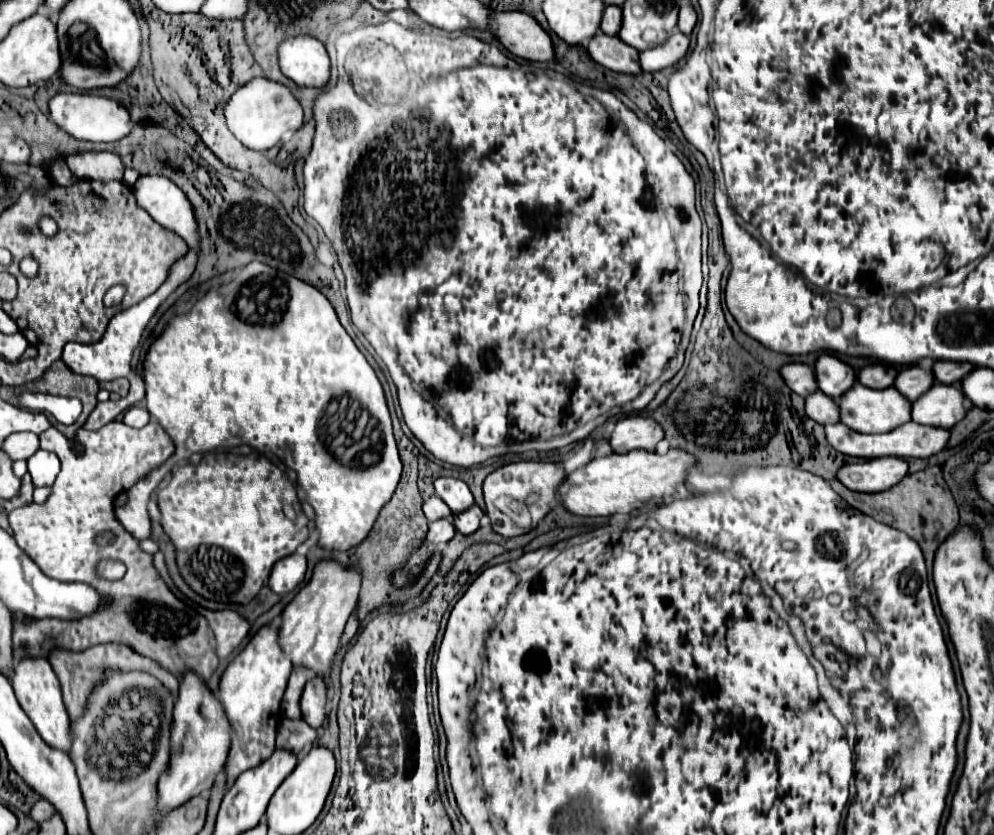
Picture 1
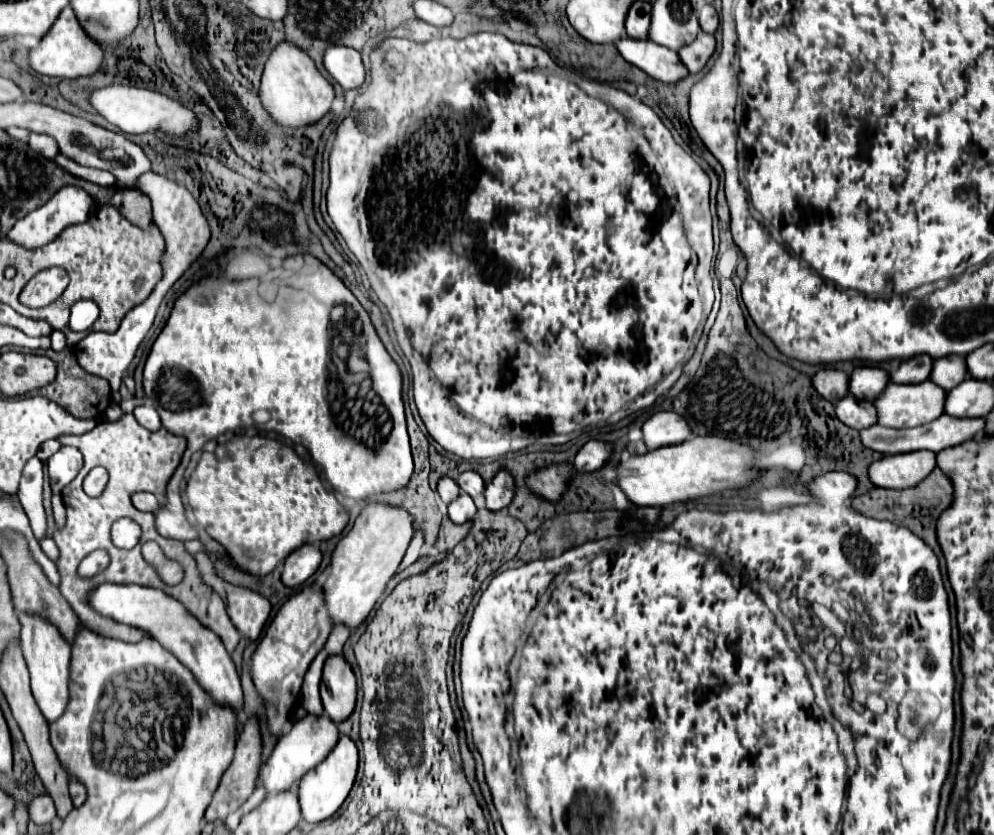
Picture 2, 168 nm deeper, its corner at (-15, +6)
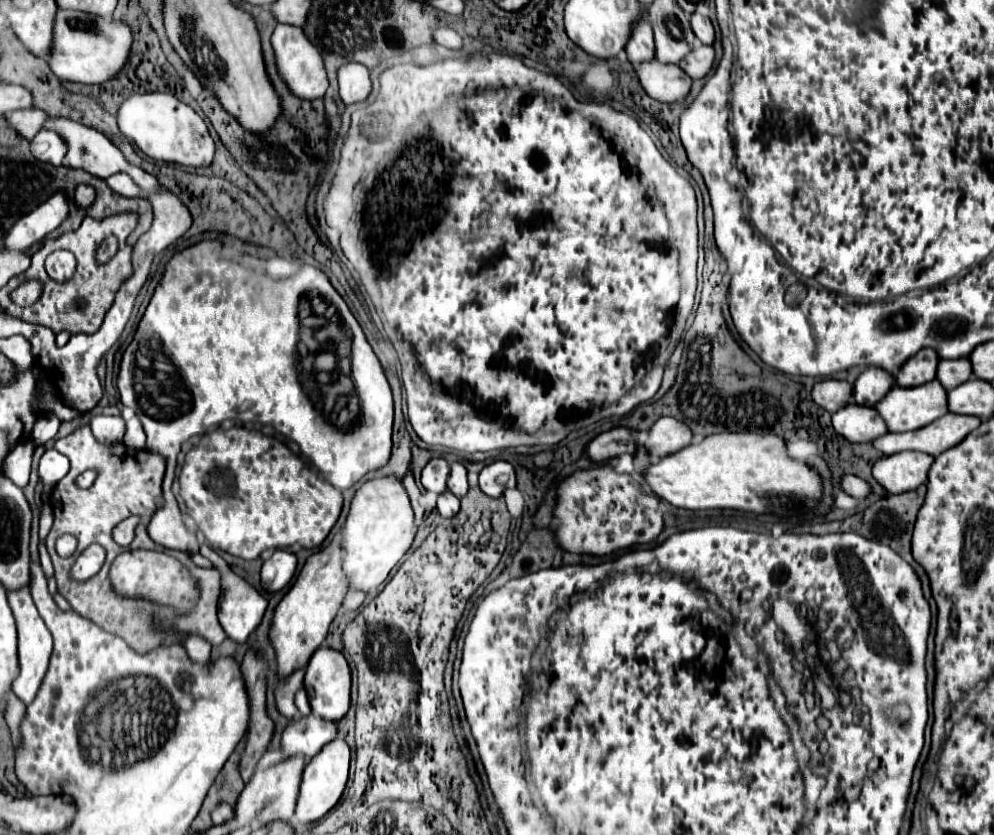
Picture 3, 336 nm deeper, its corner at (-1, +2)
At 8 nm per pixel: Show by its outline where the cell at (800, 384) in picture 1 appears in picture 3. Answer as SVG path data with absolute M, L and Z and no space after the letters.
M824 379L814 385L812 399L828 413L836 413L838 409L842 409L844 405L854 401L852 385L848 381L840 381L840 379Z

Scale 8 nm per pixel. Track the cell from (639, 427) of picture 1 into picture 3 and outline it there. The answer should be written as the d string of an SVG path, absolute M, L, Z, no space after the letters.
M662 417L650 429L650 437L646 441L646 449L652 457L668 457L678 449L684 449L692 443L690 427L674 417Z

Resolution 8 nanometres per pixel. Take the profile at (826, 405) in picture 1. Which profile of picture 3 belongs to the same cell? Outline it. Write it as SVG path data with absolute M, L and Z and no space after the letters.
M846 405L832 415L832 425L836 433L846 437L850 443L872 443L874 439L886 435L886 423L878 417L874 407Z

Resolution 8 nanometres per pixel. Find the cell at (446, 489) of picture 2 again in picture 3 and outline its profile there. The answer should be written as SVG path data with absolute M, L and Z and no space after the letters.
M430 459L430 463L422 469L422 485L428 491L434 493L444 493L446 491L446 481L448 481L450 465L446 459Z

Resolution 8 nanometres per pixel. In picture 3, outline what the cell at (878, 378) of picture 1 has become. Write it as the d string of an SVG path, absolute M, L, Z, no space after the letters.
M922 349L918 355L914 355L896 375L896 385L900 387L916 387L924 385L932 379L936 379L936 367L938 367L938 353L934 349Z

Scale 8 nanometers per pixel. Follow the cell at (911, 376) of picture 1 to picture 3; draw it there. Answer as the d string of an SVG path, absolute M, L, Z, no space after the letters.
M952 359L952 361L940 361L938 365L938 381L950 391L964 381L968 381L974 373L970 373L970 359Z

